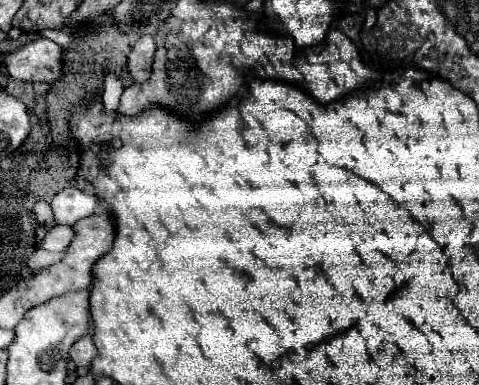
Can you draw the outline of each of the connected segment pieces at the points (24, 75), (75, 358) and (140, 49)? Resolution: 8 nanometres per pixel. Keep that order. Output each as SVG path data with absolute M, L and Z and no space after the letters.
M33 39L15 53L3 57L3 65L13 79L53 83L61 75L63 49L49 39Z
M91 333L83 335L81 339L77 339L77 343L73 343L73 347L69 351L69 357L75 363L75 367L87 367L93 361L95 355L97 355L97 349L93 345Z
M141 35L137 43L131 47L131 53L127 57L127 69L137 83L149 79L153 53L155 53L155 41L151 35Z

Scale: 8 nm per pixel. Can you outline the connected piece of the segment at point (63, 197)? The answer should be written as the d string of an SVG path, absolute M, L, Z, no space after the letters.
M73 187L61 189L51 201L53 225L73 225L79 219L93 215L97 205L101 205L101 201L91 193Z

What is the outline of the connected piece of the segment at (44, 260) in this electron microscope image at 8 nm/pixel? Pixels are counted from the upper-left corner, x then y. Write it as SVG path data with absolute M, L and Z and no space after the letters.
M35 249L35 251L29 255L27 265L29 265L31 271L39 271L39 269L43 269L43 267L49 267L49 265L57 263L57 259L61 261L63 255L65 255L65 253L47 253L47 251L43 251L43 249Z

